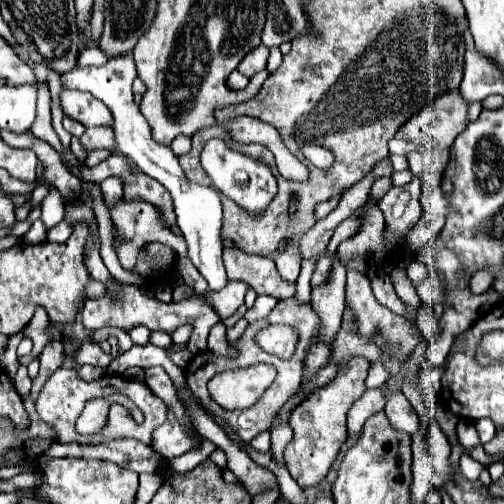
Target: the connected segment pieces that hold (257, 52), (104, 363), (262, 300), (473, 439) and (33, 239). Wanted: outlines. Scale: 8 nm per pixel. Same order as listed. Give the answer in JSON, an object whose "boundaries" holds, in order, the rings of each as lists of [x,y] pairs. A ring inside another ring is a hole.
{"boundaries":[[[[261,44],[259,48],[251,50],[251,54],[247,54],[247,58],[243,58],[243,62],[237,66],[237,70],[239,70],[241,74],[245,74],[245,76],[251,78],[253,74],[265,70],[267,58],[269,58],[269,50]]],[[[97,343],[81,344],[75,353],[75,358],[79,364],[93,364],[107,368],[111,364],[111,354],[105,354]]],[[[257,296],[253,308],[247,310],[245,320],[247,320],[247,322],[255,322],[255,320],[259,320],[259,318],[267,318],[269,310],[273,310],[275,304],[277,304],[277,298],[271,298],[271,296]]],[[[467,418],[459,420],[459,424],[457,424],[457,438],[459,438],[459,442],[461,442],[465,448],[473,448],[473,446],[481,444],[473,422],[467,420]]],[[[39,218],[39,220],[35,220],[33,226],[27,230],[27,234],[23,236],[23,242],[27,242],[27,244],[41,244],[41,242],[45,242],[45,240],[47,240],[47,228],[45,228],[43,220]]]]}

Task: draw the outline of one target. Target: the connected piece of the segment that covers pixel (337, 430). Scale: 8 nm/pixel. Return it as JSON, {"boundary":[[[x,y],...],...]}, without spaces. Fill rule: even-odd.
{"boundary":[[[331,382],[291,412],[289,426],[293,428],[293,440],[285,448],[285,466],[301,488],[317,486],[327,476],[343,442],[347,440],[347,412],[363,392],[363,382]]]}

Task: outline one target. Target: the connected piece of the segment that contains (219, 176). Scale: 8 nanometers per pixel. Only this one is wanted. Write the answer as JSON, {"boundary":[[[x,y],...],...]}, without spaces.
{"boundary":[[[213,138],[205,144],[201,152],[201,164],[205,172],[211,176],[215,188],[221,190],[231,200],[235,200],[241,208],[249,210],[251,214],[261,214],[267,208],[267,204],[273,200],[273,196],[277,194],[277,180],[271,168],[259,158],[251,158],[247,154],[241,154],[229,148],[227,142],[221,138]]]}

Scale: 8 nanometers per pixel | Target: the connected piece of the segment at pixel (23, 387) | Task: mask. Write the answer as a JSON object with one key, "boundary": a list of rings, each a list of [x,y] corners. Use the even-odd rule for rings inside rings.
{"boundary":[[[20,365],[14,378],[14,385],[21,398],[24,400],[31,391],[32,380],[29,377],[26,365]]]}

